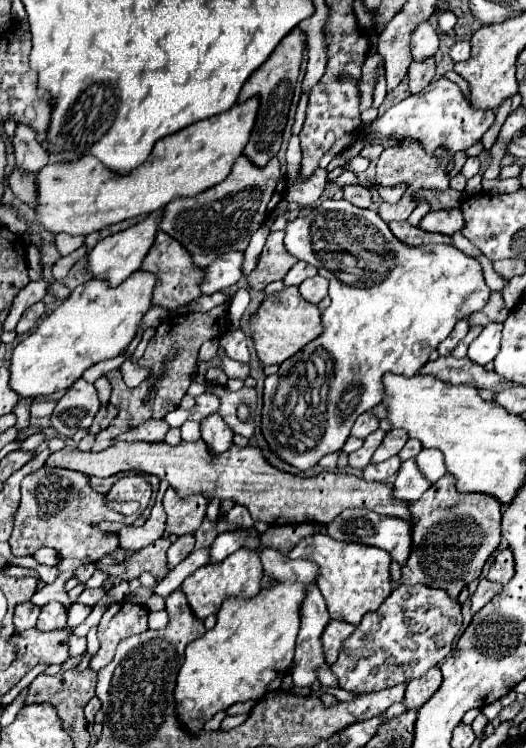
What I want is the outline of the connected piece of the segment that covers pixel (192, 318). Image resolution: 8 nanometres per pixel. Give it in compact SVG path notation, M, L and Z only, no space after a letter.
M231 296L227 298L227 302L223 302L221 306L215 306L213 310L209 310L205 314L177 314L173 318L167 318L157 328L157 334L153 336L143 358L139 360L139 366L149 368L151 374L137 388L127 388L123 382L123 376L107 374L107 378L113 386L111 404L115 408L119 408L119 414L105 430L101 430L97 434L97 440L93 444L95 452L105 450L113 438L139 426L139 422L145 422L149 418L165 418L165 414L169 414L171 410L175 410L179 406L181 398L185 396L185 392L193 380L193 372L197 366L197 352L199 352L201 344L207 340L219 338L227 330L229 304L231 304Z

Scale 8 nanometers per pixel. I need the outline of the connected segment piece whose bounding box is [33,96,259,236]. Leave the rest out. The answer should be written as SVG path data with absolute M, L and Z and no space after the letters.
M249 98L247 102L235 104L233 108L229 108L227 112L215 114L211 118L199 120L167 138L161 138L159 142L155 142L149 158L137 166L131 174L119 176L119 174L109 174L109 170L97 160L97 158L81 158L79 162L49 162L47 166L43 166L37 174L35 174L35 182L37 182L37 206L33 208L37 214L37 222L41 228L57 234L57 232L65 232L71 236L87 236L95 230L107 228L111 224L117 224L121 220L127 218L135 218L139 214L151 214L163 206L167 206L167 202L179 198L179 196L191 196L191 194L199 194L215 184L219 184L221 180L225 180L231 174L231 166L233 162L241 156L245 144L249 142L251 130L255 126L255 118L259 112L259 98Z

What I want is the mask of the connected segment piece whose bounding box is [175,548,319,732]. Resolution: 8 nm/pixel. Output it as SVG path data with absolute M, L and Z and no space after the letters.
M265 548L261 552L263 570L275 584L263 588L255 598L235 598L229 596L221 610L217 612L217 624L215 628L207 630L199 640L193 640L185 650L185 662L179 670L177 686L175 686L175 698L179 702L179 720L183 726L191 732L197 732L201 726L201 720L213 718L219 710L227 710L235 702L247 702L247 700L259 700L269 684L275 678L283 678L291 664L293 664L293 652L295 652L295 640L299 632L299 620L301 620L301 604L307 596L307 586L317 584L319 566L311 560L291 560L283 556L281 552L273 548Z

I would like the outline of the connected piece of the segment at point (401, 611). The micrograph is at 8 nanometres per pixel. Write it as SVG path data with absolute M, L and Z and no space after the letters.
M399 584L391 596L379 606L375 612L367 612L363 616L363 622L357 626L355 634L347 638L347 644L343 644L343 654L339 654L339 660L331 666L333 674L339 678L341 688L349 692L377 692L389 686L407 684L415 678L421 678L427 674L429 668L437 666L445 660L445 656L451 652L453 642L459 636L459 630L463 626L463 614L461 614L461 602L451 598L441 588L431 588L425 584Z

